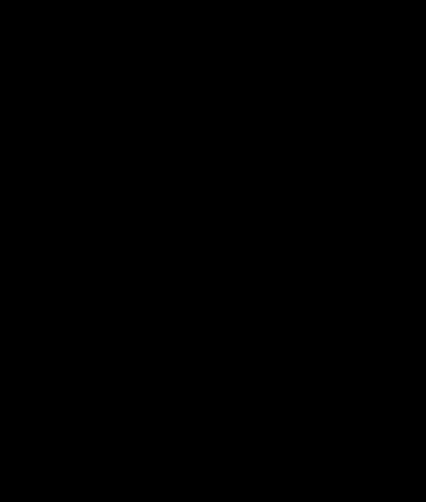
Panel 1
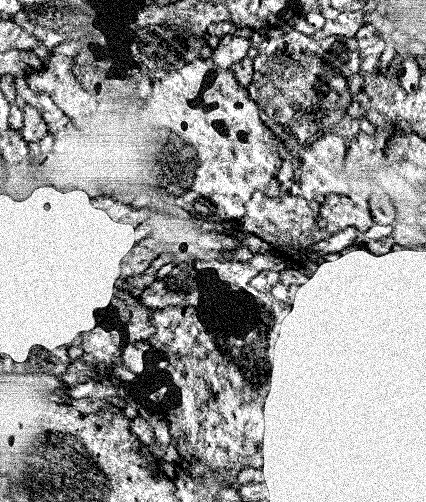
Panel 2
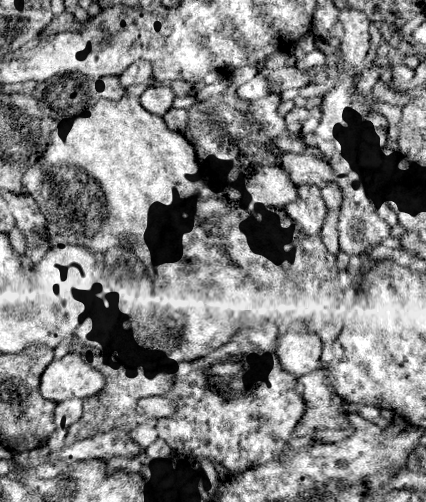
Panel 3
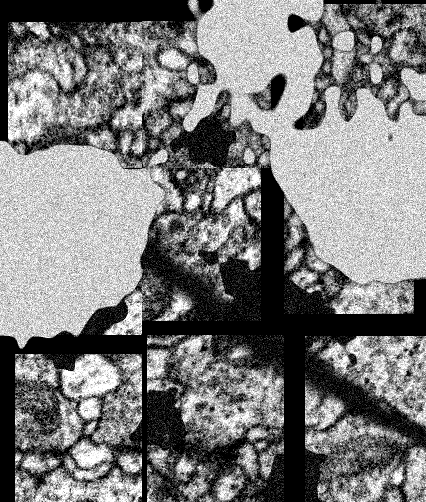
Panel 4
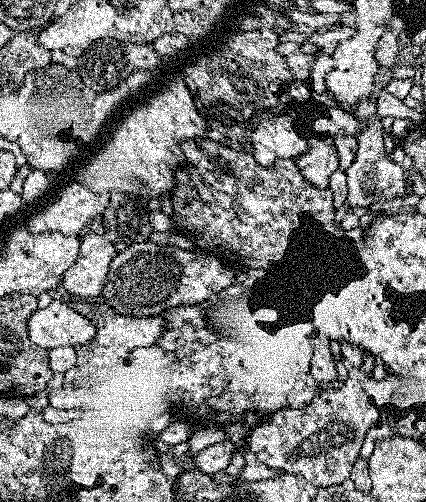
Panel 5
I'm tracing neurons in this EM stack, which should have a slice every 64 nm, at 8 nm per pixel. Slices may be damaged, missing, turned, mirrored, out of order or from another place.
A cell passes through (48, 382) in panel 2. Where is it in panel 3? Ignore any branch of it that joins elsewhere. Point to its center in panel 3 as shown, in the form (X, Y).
(109, 445)

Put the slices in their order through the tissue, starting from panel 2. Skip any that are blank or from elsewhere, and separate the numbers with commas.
2, 4, 5, 3

